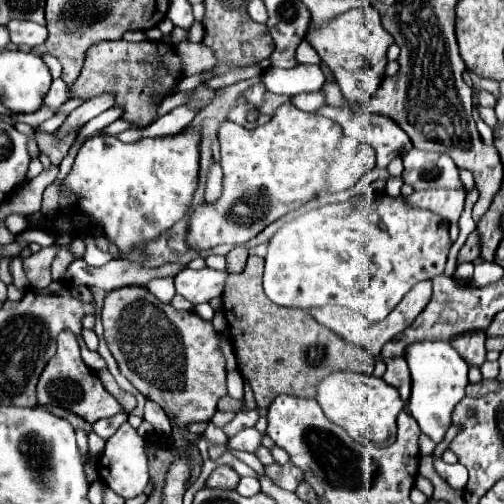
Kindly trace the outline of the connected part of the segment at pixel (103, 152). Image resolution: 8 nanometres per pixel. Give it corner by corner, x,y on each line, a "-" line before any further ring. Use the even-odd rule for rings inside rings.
186,127
172,137
140,139
136,143
124,143
108,135
92,137
80,147
70,173
62,181
62,187
76,195
76,203
64,213
64,219
74,237
100,231
120,253
128,255
134,247
156,241
156,237
188,213
198,187
198,171
198,127

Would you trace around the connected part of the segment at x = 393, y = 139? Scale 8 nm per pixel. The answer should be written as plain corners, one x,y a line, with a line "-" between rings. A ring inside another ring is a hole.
330,105
322,107
318,113
324,115
324,117
330,117
332,121
336,121
344,129
344,135
360,135
360,144
370,143
376,151
376,167
378,168
386,168
386,165
394,157
402,157
404,153
408,153
408,149
412,149
412,143
408,141
408,135
404,135
404,131
388,117
380,117
380,115
374,115
374,113
354,115
346,107
330,107

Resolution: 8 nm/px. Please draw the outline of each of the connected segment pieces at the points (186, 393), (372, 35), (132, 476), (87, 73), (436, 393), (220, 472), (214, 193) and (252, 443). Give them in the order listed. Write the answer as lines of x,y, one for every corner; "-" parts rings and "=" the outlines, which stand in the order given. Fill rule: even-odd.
122,287
110,291
100,311
104,339
114,355
120,373
148,399
156,401
166,415
174,417
180,427
194,421
210,421
216,413
216,403
226,395
226,357
220,349
220,335
214,325
194,311
176,311
172,305
158,301
146,287
=
374,7
350,9
342,15
338,15
324,27
314,29
308,35
308,41
316,49
320,59
328,63
334,77
338,79
344,99
350,103
354,103
354,101
366,103
370,99
370,95
380,87
384,67
388,63
386,51
394,43
392,35
382,27
380,15
=
122,423
120,429
106,441
106,449
98,461
98,473
100,473
102,481
124,499
130,499
130,497
144,493
144,489
148,485
148,465
146,465
146,453
144,453
144,439
128,423
=
100,41
88,49
80,77
68,87
72,89
72,99
90,99
104,93
114,95
114,105
122,107
122,119
132,127
146,127
158,119
156,99
164,99
178,89
178,83
184,77
182,61
176,49
164,41
140,41
128,43
118,41
=
422,341
410,345
406,351
406,363
412,375
412,395
408,399
408,409
418,421
422,433
438,445
444,441
446,431
452,425
454,407
466,397
468,365
446,341
=
218,467
208,477
206,487
212,487
212,489
236,489
238,481
240,481
240,477
238,477
238,473
234,469
230,469
230,467
=
212,163
206,181
206,203
216,203
220,199
220,193
222,193
222,169
218,163
=
248,427
248,429
242,429
238,435
230,437
228,445
230,445
230,449
254,453
262,445
262,437
264,437
262,431
258,431
256,427

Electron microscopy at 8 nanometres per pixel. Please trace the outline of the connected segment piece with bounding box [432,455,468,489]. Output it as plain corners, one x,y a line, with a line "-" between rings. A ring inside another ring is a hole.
432,455
432,461
434,461
434,469
436,473
446,479
446,483
454,489
464,489
466,481
468,481
468,471
462,467
462,465
448,465
444,463
440,457

